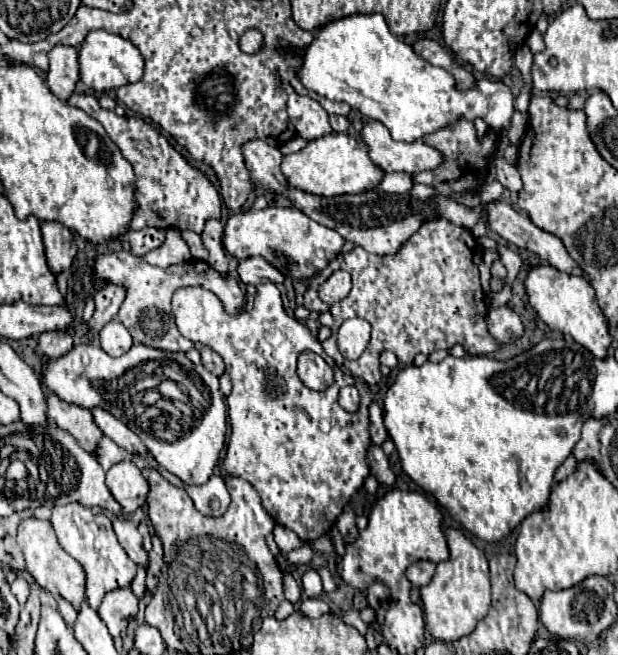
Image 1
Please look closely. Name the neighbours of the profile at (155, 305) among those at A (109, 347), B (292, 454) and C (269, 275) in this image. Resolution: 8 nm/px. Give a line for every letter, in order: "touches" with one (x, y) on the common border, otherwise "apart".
A: touches (126, 328)
B: touches (211, 291)
C: touches (238, 279)

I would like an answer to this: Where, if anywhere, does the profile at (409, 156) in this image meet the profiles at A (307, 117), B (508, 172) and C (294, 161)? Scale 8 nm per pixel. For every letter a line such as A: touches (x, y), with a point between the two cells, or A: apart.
A: apart
B: apart
C: touches (369, 156)

